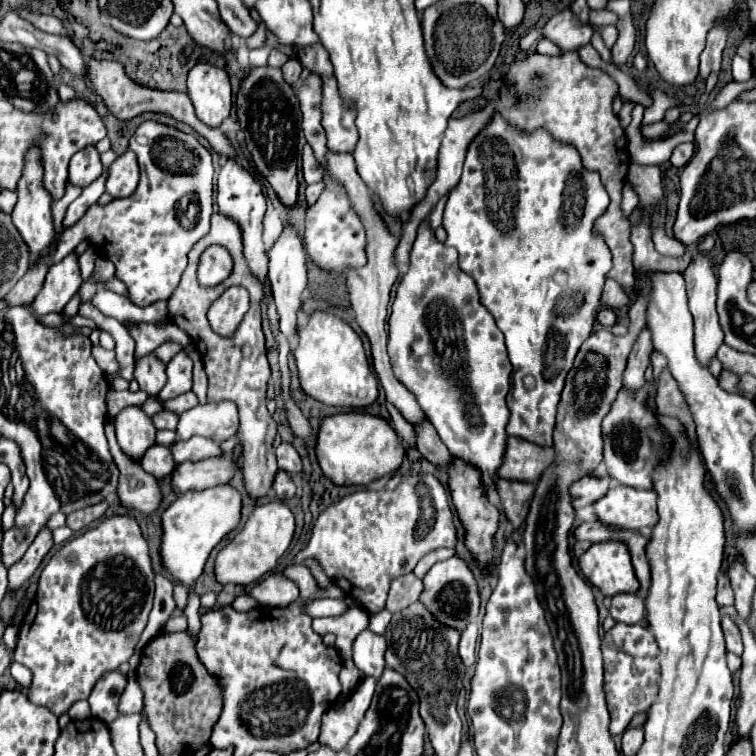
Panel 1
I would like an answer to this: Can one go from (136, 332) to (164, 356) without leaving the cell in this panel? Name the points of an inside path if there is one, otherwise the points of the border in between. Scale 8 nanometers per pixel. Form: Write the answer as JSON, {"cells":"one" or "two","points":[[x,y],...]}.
{"cells":"two","points":[[153,354],[153,352],[160,345],[162,345],[162,343],[168,341],[179,343],[180,345],[182,345],[183,348]]}

